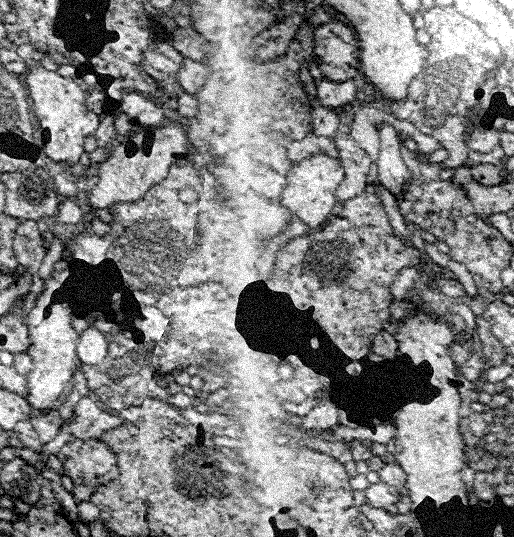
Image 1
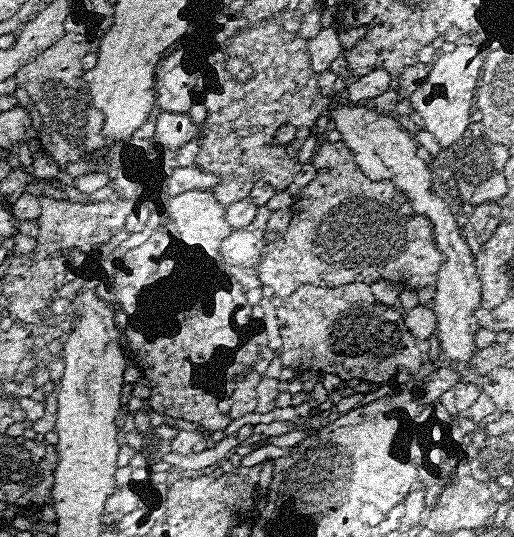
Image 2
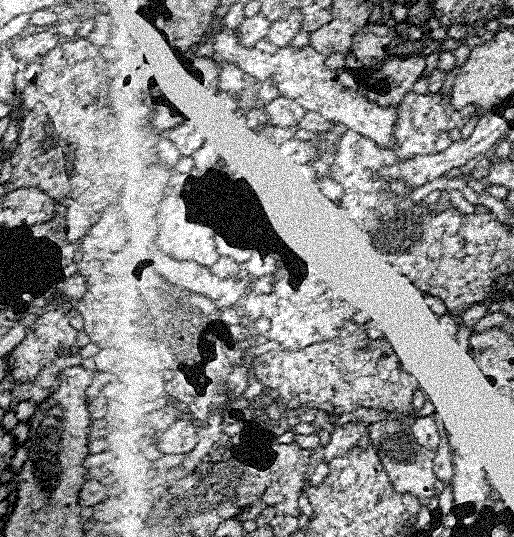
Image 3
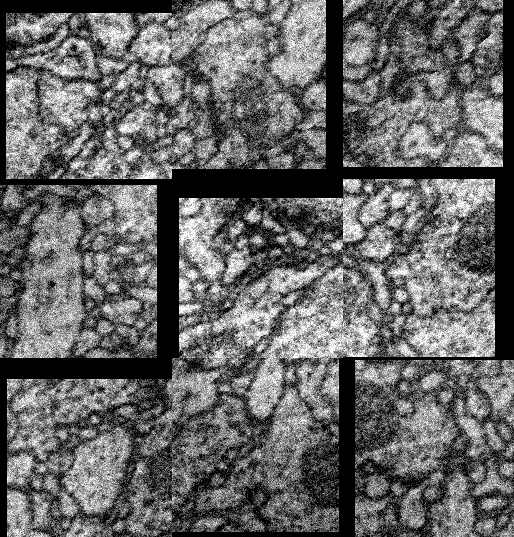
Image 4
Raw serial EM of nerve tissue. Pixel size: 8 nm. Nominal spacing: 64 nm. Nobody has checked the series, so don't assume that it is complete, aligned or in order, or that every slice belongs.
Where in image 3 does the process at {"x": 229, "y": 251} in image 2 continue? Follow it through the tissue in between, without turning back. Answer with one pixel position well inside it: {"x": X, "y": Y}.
{"x": 224, "y": 268}

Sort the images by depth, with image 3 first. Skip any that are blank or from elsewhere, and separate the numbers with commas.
3, 4, 1, 2

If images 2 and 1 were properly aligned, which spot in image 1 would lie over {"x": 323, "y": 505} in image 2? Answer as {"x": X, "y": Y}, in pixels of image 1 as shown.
{"x": 194, "y": 498}

